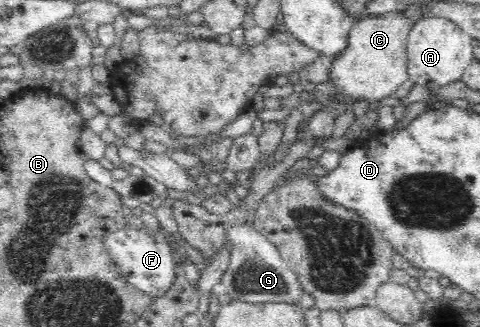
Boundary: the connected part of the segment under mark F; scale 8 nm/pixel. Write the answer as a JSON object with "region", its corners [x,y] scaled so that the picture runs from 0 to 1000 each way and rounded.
{"region":[[[265,685],[250,703],[225,709],[217,725],[215,749],[219,771],[246,820],[246,832],[263,850],[263,862],[321,920],[338,911],[363,875],[367,838],[381,826],[388,795],[367,722],[340,697],[313,709],[308,691]]]}

